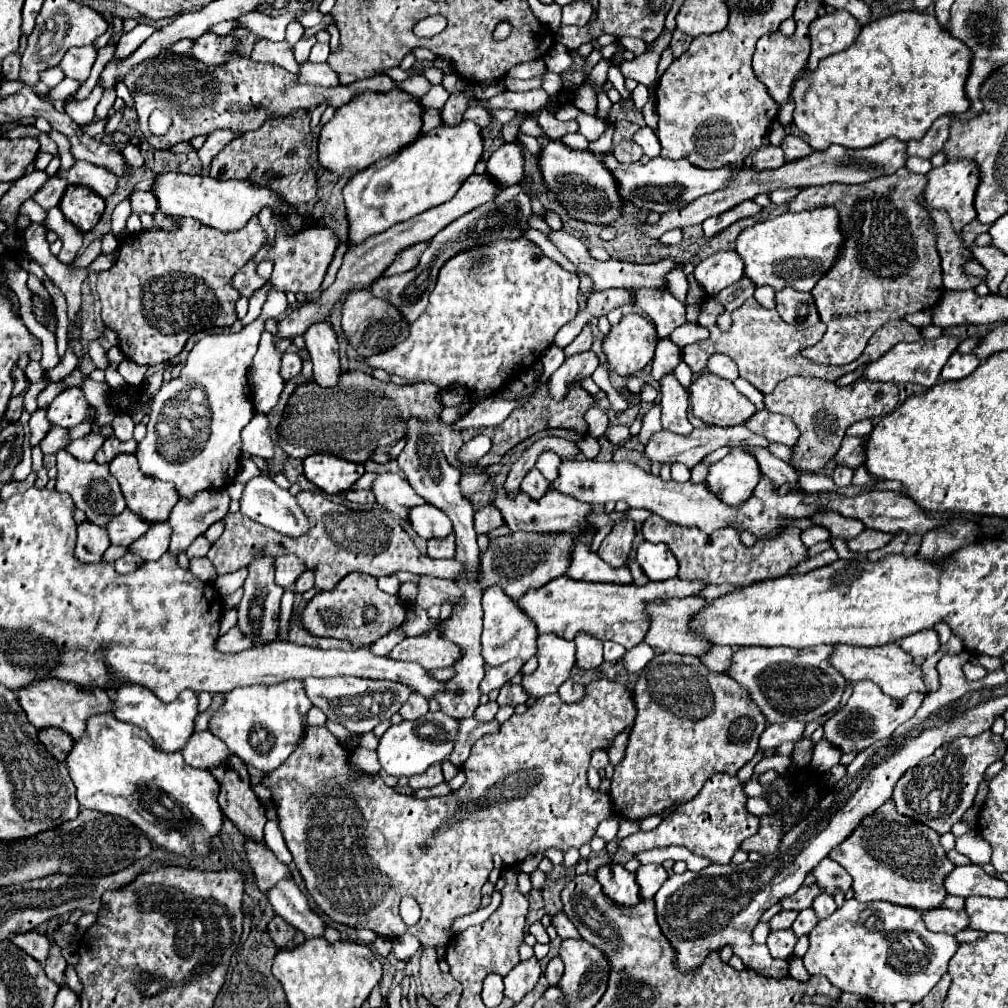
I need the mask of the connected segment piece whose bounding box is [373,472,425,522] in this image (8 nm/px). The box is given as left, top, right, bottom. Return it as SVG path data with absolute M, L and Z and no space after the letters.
M397 473L379 474L373 482L373 494L379 506L397 514L403 522L409 522L411 508L425 504L423 498L411 490L411 484Z

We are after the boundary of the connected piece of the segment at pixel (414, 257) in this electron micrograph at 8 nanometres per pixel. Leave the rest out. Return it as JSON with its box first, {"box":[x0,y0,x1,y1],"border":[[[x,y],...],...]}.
{"box":[385,242,429,276],"border":[[[419,242],[419,244],[411,246],[411,248],[403,250],[403,252],[397,256],[397,260],[385,270],[385,274],[387,274],[387,276],[393,276],[393,274],[403,274],[403,272],[407,272],[407,270],[413,270],[413,268],[419,264],[419,258],[421,258],[421,254],[425,252],[427,244],[429,244],[429,242]]]}

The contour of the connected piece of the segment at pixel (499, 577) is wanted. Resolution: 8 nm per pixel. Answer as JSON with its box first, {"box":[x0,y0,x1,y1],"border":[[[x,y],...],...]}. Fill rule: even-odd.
{"box":[481,532,575,600],"border":[[[513,532],[511,536],[491,540],[481,560],[483,588],[499,584],[509,598],[517,600],[529,588],[539,588],[549,580],[563,576],[569,566],[569,548],[573,540],[575,538],[569,534],[553,534],[553,540],[539,540],[537,532]]]}

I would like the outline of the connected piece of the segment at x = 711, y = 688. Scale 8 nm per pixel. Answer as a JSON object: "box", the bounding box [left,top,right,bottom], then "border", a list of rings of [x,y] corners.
{"box":[609,654,767,820],"border":[[[659,654],[647,668],[639,674],[637,686],[633,690],[633,700],[637,706],[637,718],[629,734],[629,744],[625,758],[615,766],[609,796],[615,812],[637,812],[637,814],[617,814],[619,818],[641,820],[647,814],[657,814],[675,802],[687,802],[699,794],[703,784],[717,772],[737,774],[757,752],[757,740],[767,720],[761,710],[751,702],[747,690],[737,684],[731,676],[707,670],[697,658],[685,654]]]}

